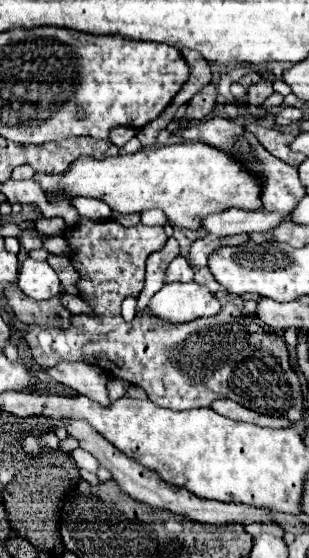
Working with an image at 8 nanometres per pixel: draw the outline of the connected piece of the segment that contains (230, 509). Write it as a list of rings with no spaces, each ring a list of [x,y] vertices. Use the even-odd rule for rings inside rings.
[[[68,420],[66,424],[66,430],[68,434],[72,434],[74,438],[78,438],[80,446],[84,450],[88,450],[98,462],[100,466],[104,466],[106,470],[112,472],[112,478],[118,482],[118,486],[128,492],[134,500],[140,500],[152,508],[164,508],[164,510],[170,510],[174,514],[180,514],[180,516],[188,516],[190,520],[196,520],[196,522],[206,522],[206,524],[218,524],[218,526],[226,526],[226,524],[254,524],[254,522],[262,522],[262,524],[276,524],[274,518],[272,518],[272,512],[270,510],[264,510],[264,508],[256,508],[256,506],[250,506],[250,504],[240,504],[240,502],[216,502],[216,500],[204,500],[204,498],[198,498],[194,494],[190,494],[188,490],[184,488],[176,488],[176,486],[170,486],[166,484],[156,472],[148,470],[148,468],[142,468],[138,462],[134,462],[132,458],[124,456],[120,450],[116,450],[108,440],[104,440],[100,434],[96,434],[84,420]]]

